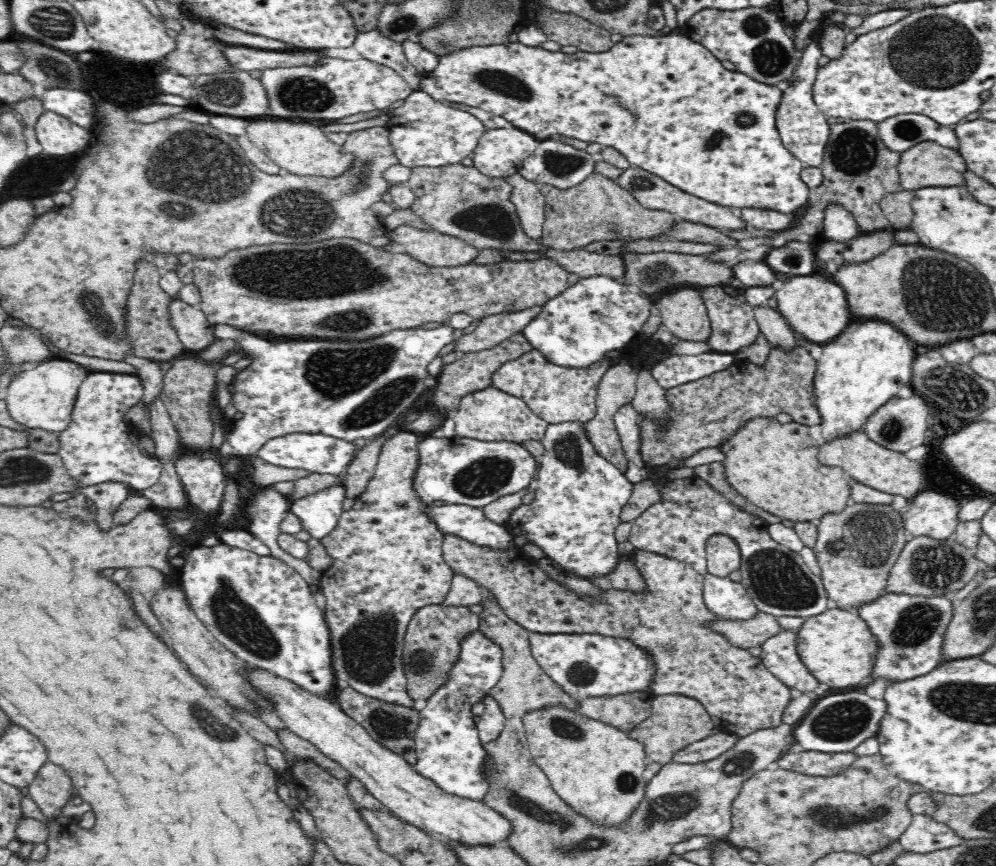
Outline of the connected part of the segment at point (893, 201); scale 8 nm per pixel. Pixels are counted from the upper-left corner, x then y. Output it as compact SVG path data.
M898 189L892 194L886 194L880 200L880 207L884 216L890 221L892 229L908 229L911 226L914 191Z

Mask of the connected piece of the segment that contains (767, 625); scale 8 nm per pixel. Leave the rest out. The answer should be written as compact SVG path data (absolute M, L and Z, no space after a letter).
M761 611L752 620L718 620L707 623L707 626L721 633L734 647L746 650L762 646L782 630L777 617Z

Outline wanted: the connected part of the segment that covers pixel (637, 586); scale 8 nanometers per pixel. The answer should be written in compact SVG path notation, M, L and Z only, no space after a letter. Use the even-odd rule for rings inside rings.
M620 555L616 568L601 577L588 577L590 584L608 590L609 588L645 591L646 586L640 571L633 564L630 555Z

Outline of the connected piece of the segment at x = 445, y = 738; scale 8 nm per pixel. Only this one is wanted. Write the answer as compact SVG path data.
M476 630L466 635L460 644L458 662L449 670L446 684L426 699L426 706L419 711L418 728L414 735L417 757L414 770L433 780L448 794L482 801L488 792L488 779L484 772L488 754L474 723L472 707L488 696L488 692L500 681L502 660L502 648L482 632Z

